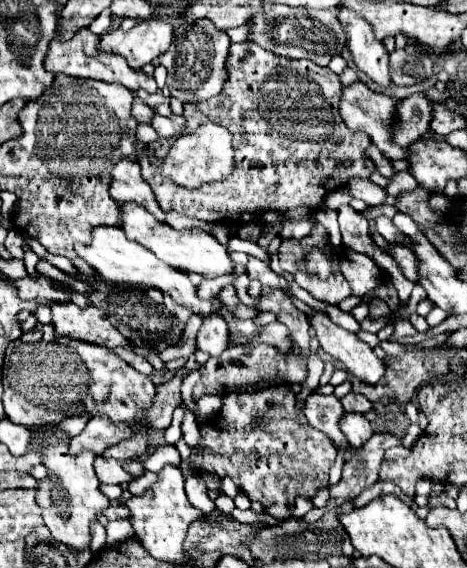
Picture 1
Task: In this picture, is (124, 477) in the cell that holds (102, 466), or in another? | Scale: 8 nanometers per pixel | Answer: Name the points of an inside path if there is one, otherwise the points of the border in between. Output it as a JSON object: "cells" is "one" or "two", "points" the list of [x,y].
{"cells":"one","points":[[113,472]]}

